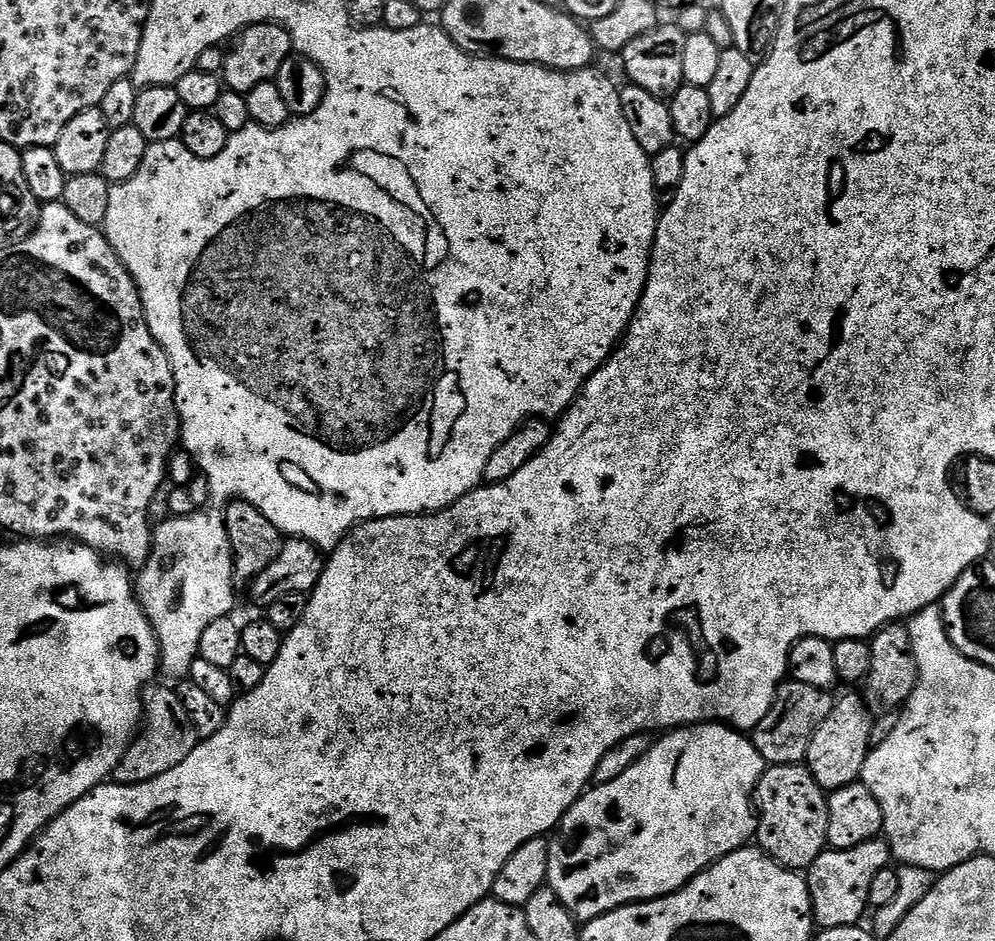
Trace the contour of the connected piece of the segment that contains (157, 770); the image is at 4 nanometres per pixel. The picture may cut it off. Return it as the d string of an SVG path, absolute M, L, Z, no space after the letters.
M152 686L144 694L144 715L138 735L128 745L126 754L116 767L115 779L122 784L141 784L174 770L196 749L198 737L192 724L186 718L186 706L182 706L179 691L173 688L156 688Z

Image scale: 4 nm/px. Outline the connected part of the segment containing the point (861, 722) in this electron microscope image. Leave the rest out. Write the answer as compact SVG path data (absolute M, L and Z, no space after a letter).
M863 695L844 696L841 700L839 697L833 703L830 714L812 735L806 757L806 766L814 782L819 788L823 788L825 793L837 792L839 788L845 788L860 780L864 763L872 748L873 723L873 713Z

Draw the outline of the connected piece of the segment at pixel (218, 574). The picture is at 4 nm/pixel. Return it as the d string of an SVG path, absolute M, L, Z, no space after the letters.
M203 510L191 516L169 518L154 528L152 552L147 564L139 569L134 587L156 631L160 666L165 673L187 677L190 666L200 654L202 630L218 618L233 615L236 596L232 593L232 569L226 566L227 539L223 519L208 520Z

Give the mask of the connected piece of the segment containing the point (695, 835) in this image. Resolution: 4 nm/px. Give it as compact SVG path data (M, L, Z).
M705 722L665 731L653 743L652 748L646 754L642 754L642 758L638 758L638 762L634 762L634 766L630 766L630 770L626 770L626 774L618 774L618 778L614 778L614 782L589 787L584 795L576 801L576 805L565 814L564 819L555 829L548 846L550 866L548 867L547 887L552 888L554 894L558 894L558 898L564 903L566 910L570 910L580 922L593 920L627 904L639 904L641 900L657 900L668 896L671 892L677 892L679 888L687 886L698 873L704 872L712 864L717 864L731 852L745 847L755 837L758 812L754 807L754 797L758 792L760 777L764 775L765 771L764 760L753 746L751 739L743 731L737 730L727 723Z

